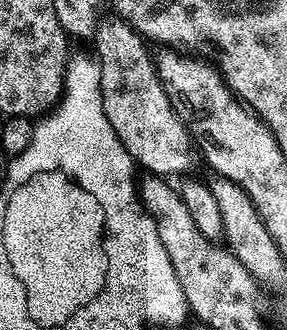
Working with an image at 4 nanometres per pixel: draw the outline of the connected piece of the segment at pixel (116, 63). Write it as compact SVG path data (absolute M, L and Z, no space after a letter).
M111 17L95 32L94 43L99 53L97 62L101 69L101 101L105 117L109 117L109 125L113 125L129 157L152 176L186 176L186 171L195 163L195 155L197 159L197 147L195 151L193 136L163 87L157 59L153 51L151 55L148 40L123 19Z

